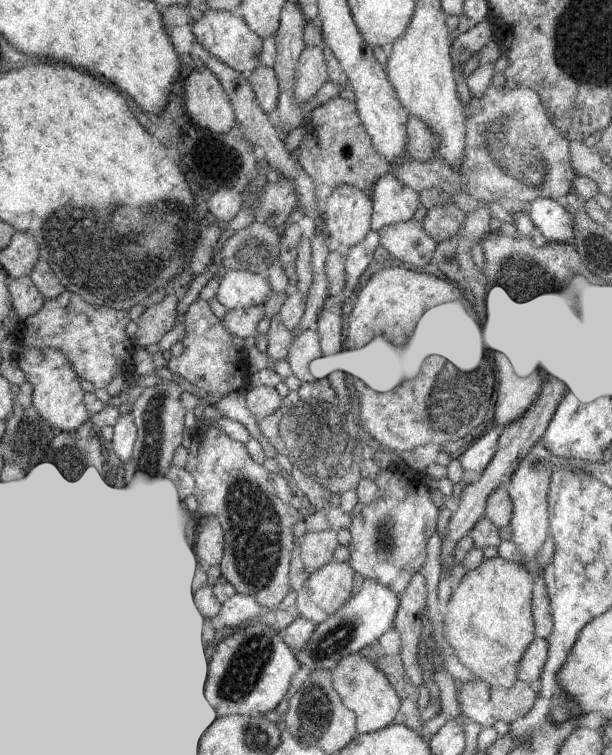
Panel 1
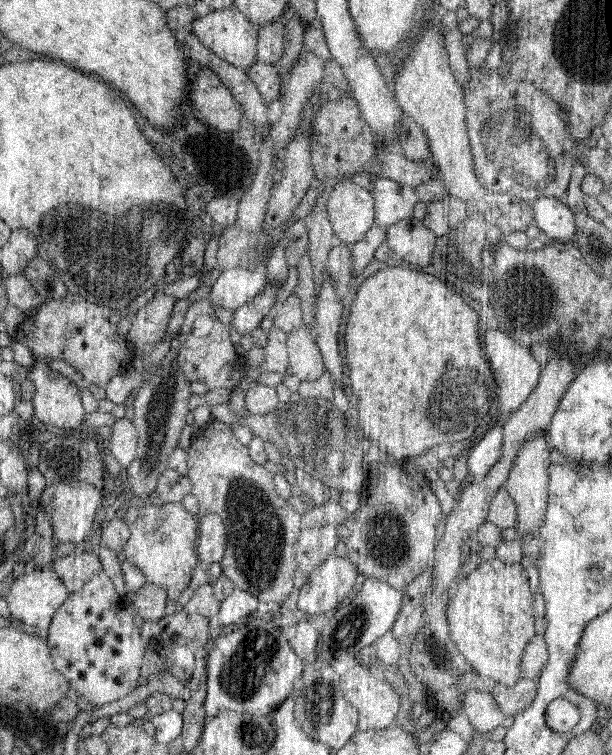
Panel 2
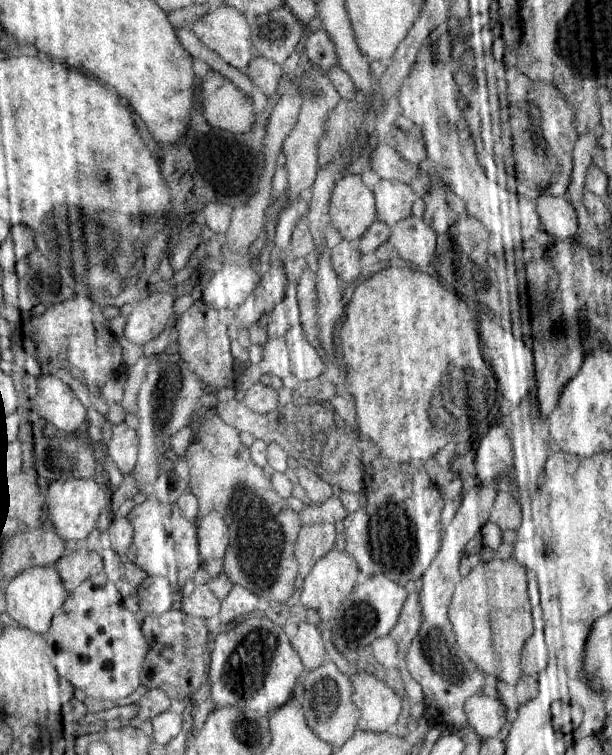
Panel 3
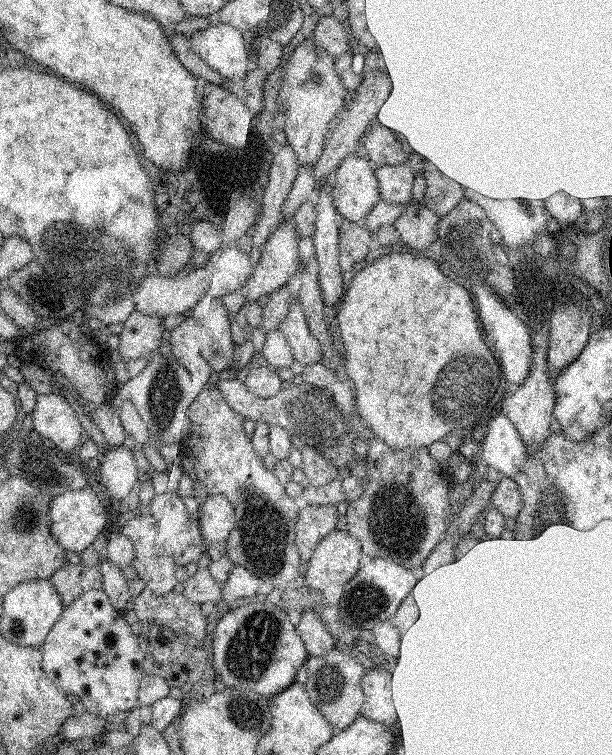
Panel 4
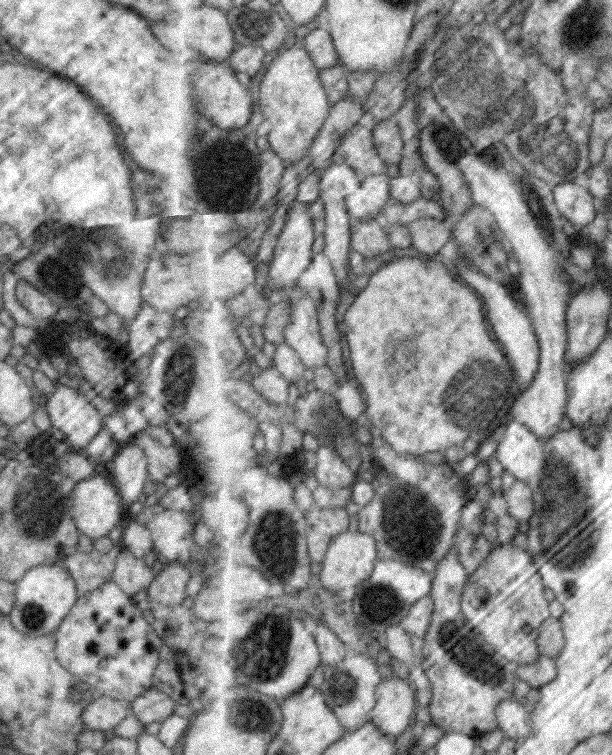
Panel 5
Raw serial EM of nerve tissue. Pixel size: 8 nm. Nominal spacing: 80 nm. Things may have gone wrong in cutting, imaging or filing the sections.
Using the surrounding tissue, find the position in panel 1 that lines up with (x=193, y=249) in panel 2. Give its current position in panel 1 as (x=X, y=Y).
(x=193, y=249)

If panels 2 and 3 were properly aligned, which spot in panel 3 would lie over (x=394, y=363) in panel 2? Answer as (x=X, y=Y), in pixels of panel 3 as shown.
(x=394, y=363)

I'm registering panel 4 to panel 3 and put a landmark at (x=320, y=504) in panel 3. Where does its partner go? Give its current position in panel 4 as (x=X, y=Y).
(x=322, y=489)

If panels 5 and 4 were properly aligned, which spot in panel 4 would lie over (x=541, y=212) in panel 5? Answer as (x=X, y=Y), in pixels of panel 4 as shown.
(x=529, y=207)

